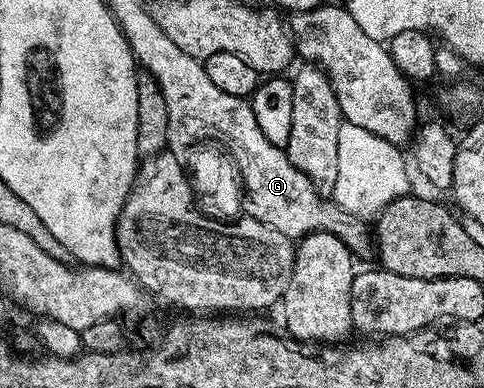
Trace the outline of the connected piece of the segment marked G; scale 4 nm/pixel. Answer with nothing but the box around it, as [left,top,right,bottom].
[154,59,371,259]

